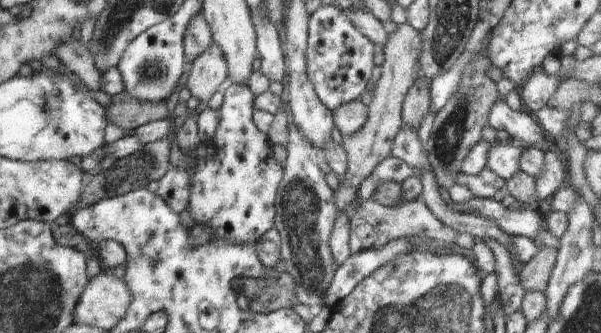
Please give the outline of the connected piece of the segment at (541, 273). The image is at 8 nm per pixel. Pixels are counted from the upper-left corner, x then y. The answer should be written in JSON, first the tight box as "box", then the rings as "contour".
{"box":[518,246,557,291],"contour":[[[539,246],[539,251],[533,256],[533,259],[523,264],[518,276],[525,291],[544,291],[554,268],[557,254],[557,248]]]}

